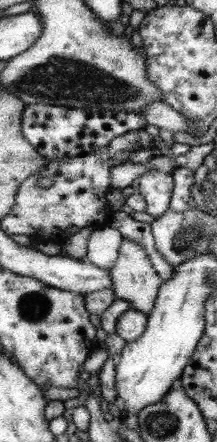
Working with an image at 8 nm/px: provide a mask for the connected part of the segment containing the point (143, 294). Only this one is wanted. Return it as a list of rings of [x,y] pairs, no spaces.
[[[123,238],[115,264],[109,269],[113,286],[111,287],[116,299],[130,302],[132,308],[148,315],[155,308],[155,301],[159,295],[159,289],[163,285],[163,278],[155,269],[151,256],[139,243],[131,239]]]

